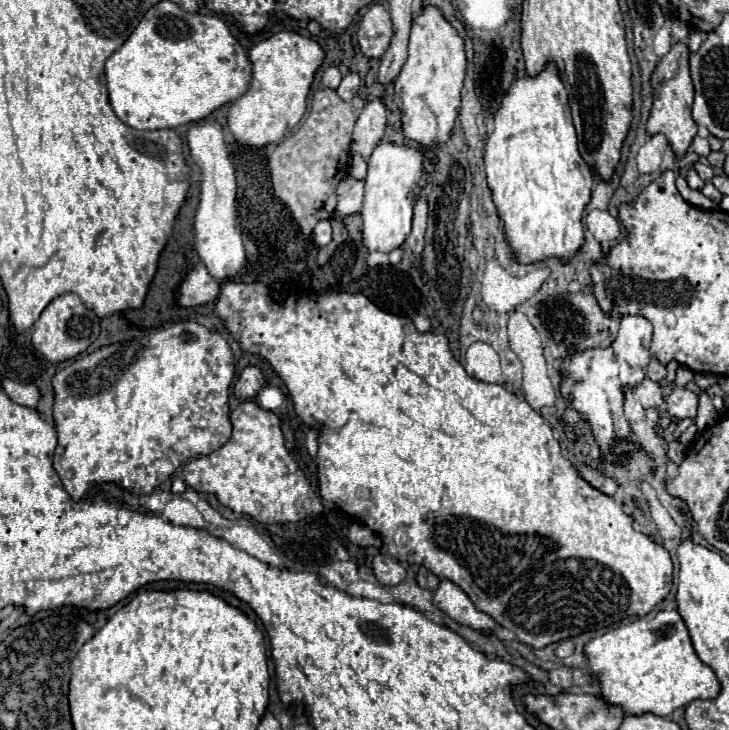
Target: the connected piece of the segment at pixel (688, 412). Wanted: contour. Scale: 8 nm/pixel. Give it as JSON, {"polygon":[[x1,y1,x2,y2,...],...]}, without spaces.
{"polygon":[[673,388,671,394,665,398,665,404,667,404,667,412,677,418,677,420,683,420,683,418,695,418,697,414,697,394,687,390,687,388]]}

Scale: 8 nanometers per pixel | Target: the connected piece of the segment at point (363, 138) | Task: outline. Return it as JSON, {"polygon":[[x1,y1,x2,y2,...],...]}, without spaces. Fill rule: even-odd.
{"polygon":[[381,100,369,102,361,112,361,116,357,118,351,150,359,152,367,160,367,156,371,156,371,148,383,138,385,124,387,124,385,104]]}

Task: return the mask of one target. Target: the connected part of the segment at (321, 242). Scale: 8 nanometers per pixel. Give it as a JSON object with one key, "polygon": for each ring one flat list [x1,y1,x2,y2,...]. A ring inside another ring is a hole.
{"polygon":[[329,220,319,222,319,224,315,226,315,232,313,232,313,244,319,246,319,248,325,248,331,240,333,240,333,230,331,230]]}

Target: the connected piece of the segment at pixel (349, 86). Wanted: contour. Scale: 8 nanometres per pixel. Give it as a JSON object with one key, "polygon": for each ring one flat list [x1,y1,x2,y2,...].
{"polygon":[[349,72,347,76,343,76,339,88,337,88,337,94,343,98,343,100,351,100,357,92,359,92,359,86,361,86,361,78,357,72]]}

